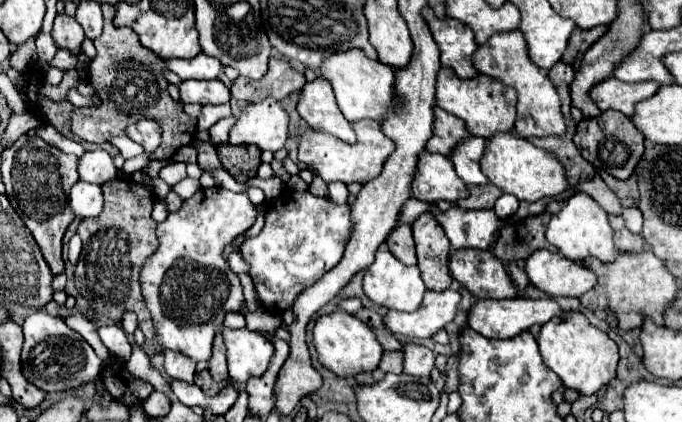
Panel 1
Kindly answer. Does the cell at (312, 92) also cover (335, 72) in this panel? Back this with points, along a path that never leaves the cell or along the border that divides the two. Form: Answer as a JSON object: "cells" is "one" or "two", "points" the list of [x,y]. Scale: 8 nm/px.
{"cells":"two","points":[[319,75],[329,80],[329,83],[331,83],[332,85],[341,113],[343,113],[345,119],[347,119],[347,121],[350,121],[352,124]]}

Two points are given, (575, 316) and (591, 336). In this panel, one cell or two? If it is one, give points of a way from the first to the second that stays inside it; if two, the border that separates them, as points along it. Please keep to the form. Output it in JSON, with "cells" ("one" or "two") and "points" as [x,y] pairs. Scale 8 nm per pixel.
{"cells":"one","points":[[583,326]]}

